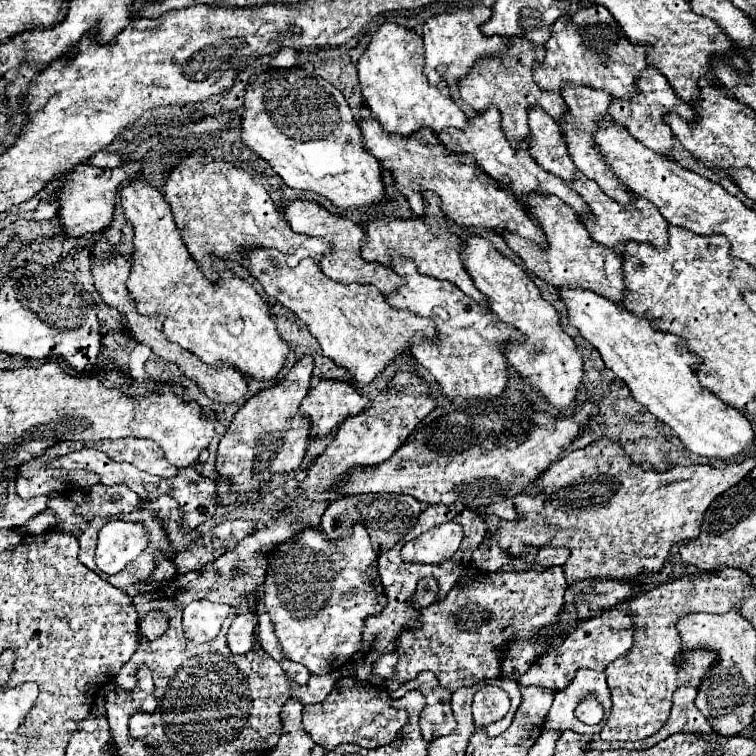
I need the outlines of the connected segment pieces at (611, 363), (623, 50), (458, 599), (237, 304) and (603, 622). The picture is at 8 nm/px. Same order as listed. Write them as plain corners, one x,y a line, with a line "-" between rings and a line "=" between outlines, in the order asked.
557,287
557,295
567,309
569,323
601,353
607,369
623,379
633,397
669,425
691,453
733,459
753,447
751,423
737,409
721,403
709,389
701,387
693,373
693,365
699,359
693,353
679,353
677,345
681,339
677,335
653,329
645,315
629,313
623,305
589,289
=
601,5
579,7
575,13
559,17
551,27
551,35
545,43
545,59
535,65
533,79
543,89
561,91
561,83
573,81
579,85
591,85
595,89
609,91
613,97
631,99
637,93
637,77
647,67
647,51
641,45
633,45
623,37
621,27
613,21
613,15
=
549,567
543,571
529,571
529,573
485,573
479,569
467,569
453,589
447,593
445,601
437,601
429,605
429,609
423,609
419,613
419,627
407,629
399,635
395,653
399,655
399,663
395,665
395,677
385,681
387,691
395,691
407,681
413,681
421,671
433,671
441,685
445,685
449,691
457,691
459,687
471,687
483,679
499,677
499,665
501,665
501,653
505,649
505,643
509,643
517,633
521,631
539,631
549,629
557,623
561,615
563,605
563,593
565,593
565,575
561,567
=
137,179
121,189
121,207
127,221
133,225
133,257
131,257
131,275
127,279
127,289
137,301
137,309
145,315
165,315
165,337
173,343
179,343
183,349
195,353
207,365
219,367
221,363
231,363
245,375
255,379
273,379
289,353
289,345
279,337
275,323
271,319
267,303
257,295
251,283
237,277
223,261
217,257
213,259
213,269
217,271
217,281
209,281
195,259
189,255
183,239
181,229
175,225
169,203
165,197
147,181
=
611,609
609,613
605,611
603,615
597,615
589,621
585,621
573,633
569,633
565,637
565,641
559,647
555,647
551,653
547,653
545,657
541,657
537,661
537,665
533,665
533,669
529,669
529,673
525,673
519,679
519,683
521,685
539,685
539,687
547,687
553,691
563,691
571,685
571,681
579,669
603,671
611,661
615,661
625,651
629,651
633,645
633,635
632,620
625,611
619,611
619,609

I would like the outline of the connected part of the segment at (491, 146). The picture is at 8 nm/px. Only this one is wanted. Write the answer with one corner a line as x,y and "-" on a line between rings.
489,105
485,111
481,111
475,117
471,117
465,129
447,127
447,129
439,131
437,139
449,151
465,151
465,153
469,153
473,157
473,161
477,163
477,167
481,167
487,175
491,175
495,181
499,181
507,191
513,191
515,195
521,195
523,191
525,193
531,193
531,191
553,193
553,195
561,197
561,201
565,201
577,215
589,211
585,207
585,201
573,189
569,189
561,181
561,177
557,177
553,173
547,173
545,169
541,169
533,161
533,157
529,155
525,143
519,145
517,149
511,147
511,143
505,139
505,133
501,129
501,113
499,113
499,109
495,105

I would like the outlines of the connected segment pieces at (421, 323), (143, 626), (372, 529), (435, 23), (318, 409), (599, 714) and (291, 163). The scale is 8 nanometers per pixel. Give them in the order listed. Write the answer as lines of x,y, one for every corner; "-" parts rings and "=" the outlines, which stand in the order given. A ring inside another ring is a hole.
263,247
251,249
245,259
249,273
263,285
265,293
293,311
319,341
323,355
345,367
361,387
371,383
399,353
409,353
409,337
415,331
425,337
435,333
433,319
391,307
373,285
333,281
321,273
313,259
301,259
295,267
289,267
281,251
=
161,611
155,613
147,613
141,621
139,621
139,631
143,633
143,637
147,641
153,641
157,637
161,637
167,631
167,615
161,615
=
363,493
363,495
347,495
333,503
323,513
321,529
327,537
345,537
355,523
367,527
373,543
373,551
377,555
387,553
397,541
401,541
417,523
421,515
421,503
415,497
399,495
399,493
=
471,7
471,9
461,9
455,13
441,13
423,23
423,45
425,45
425,75
433,85
439,83
441,75
447,81
449,87
455,87
457,81
471,69
473,61
477,57
487,57
487,55
497,55
505,53
505,41
499,35
483,35
479,31
479,25
485,23
491,17
489,7
=
321,379
301,401
301,413
309,415
313,433
327,435
347,417
361,413
369,403
351,383
337,379
=
585,699
577,705
575,715
579,721
583,721
587,725
597,725
603,719
603,707
595,699
=
269,67
257,79
249,81
243,107
245,107
241,115
243,145
249,147
261,159
265,159
291,189
315,191
331,199
333,205
341,209
367,209
371,205
383,203
385,195
381,181
381,165
369,151
365,151
361,131
357,129
357,123
351,115
345,97
321,75
315,75
303,67
291,67
291,69
-
351,147
355,147
355,165
353,159
349,159
353,157
353,153
349,153

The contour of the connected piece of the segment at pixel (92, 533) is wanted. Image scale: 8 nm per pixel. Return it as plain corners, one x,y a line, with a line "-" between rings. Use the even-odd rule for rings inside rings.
93,517
89,521
89,527
77,537
79,539
79,561
93,571
95,567
95,547
97,547
97,533
99,527
105,525
109,519
107,517

